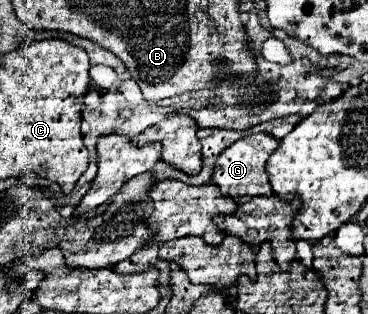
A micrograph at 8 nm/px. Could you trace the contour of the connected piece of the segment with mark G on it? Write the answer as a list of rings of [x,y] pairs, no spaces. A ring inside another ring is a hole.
[[[257,132],[257,134],[249,134],[241,140],[237,140],[235,144],[231,144],[229,148],[225,148],[215,164],[215,172],[213,172],[213,184],[217,184],[221,188],[223,194],[237,198],[243,194],[249,196],[271,196],[271,184],[267,180],[267,172],[265,172],[265,162],[269,158],[269,154],[277,148],[277,140],[267,134],[267,132]]]

